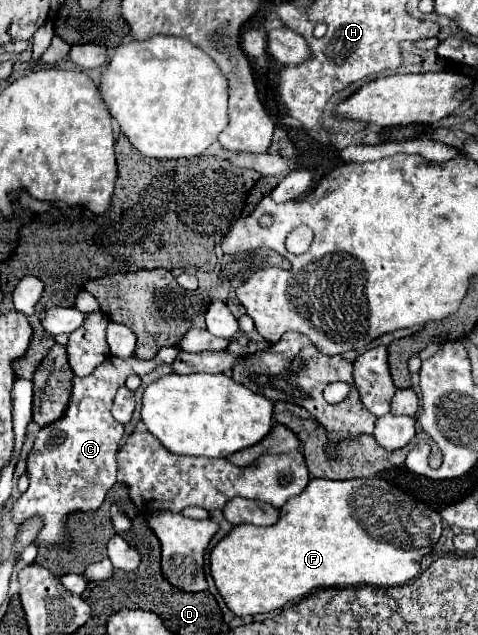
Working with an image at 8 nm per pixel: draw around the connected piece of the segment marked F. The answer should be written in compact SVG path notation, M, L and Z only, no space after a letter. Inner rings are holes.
M381 477L371 479L311 479L309 485L281 507L281 519L271 527L237 525L211 551L211 575L227 607L239 615L271 613L319 587L397 587L417 577L421 559L441 537L441 517L425 503L403 493Z

